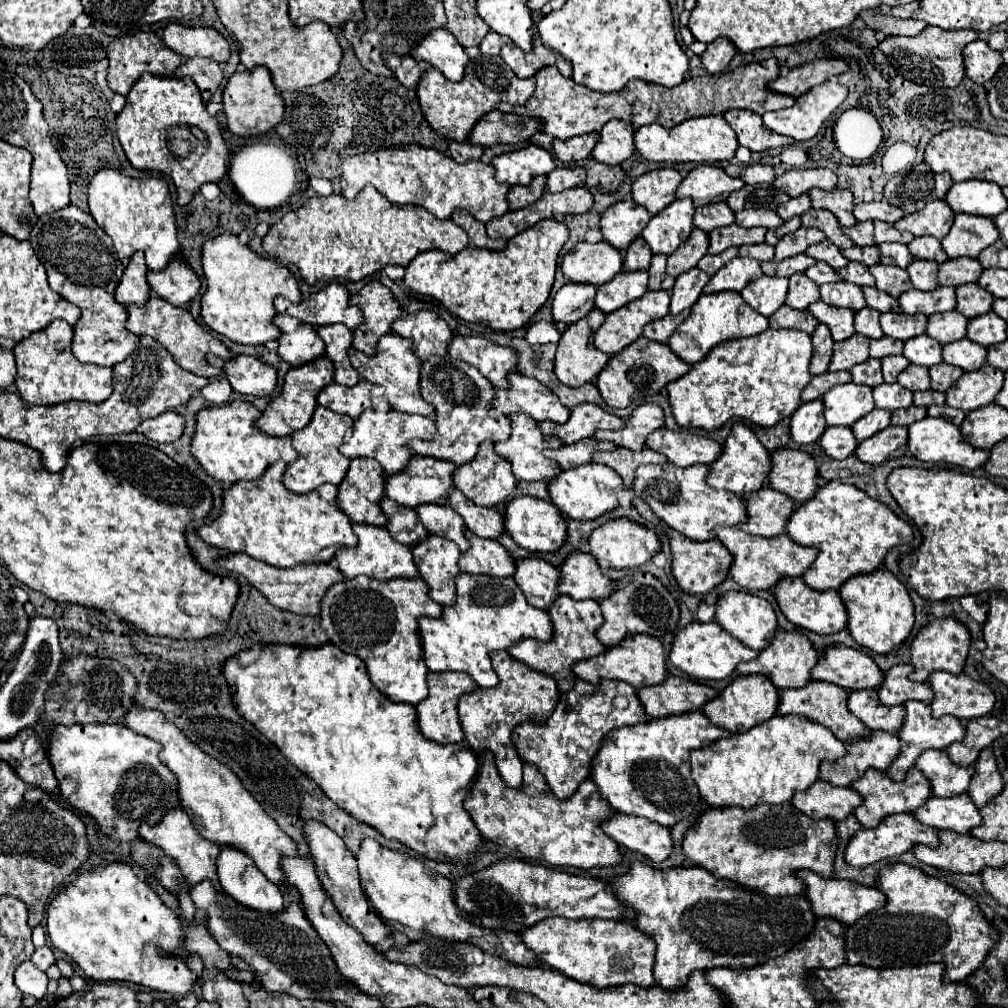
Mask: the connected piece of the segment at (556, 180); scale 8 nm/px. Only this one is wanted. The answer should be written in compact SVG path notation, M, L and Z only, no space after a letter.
M576 166L576 168L556 168L548 174L546 182L546 192L562 192L574 186L584 186L586 182L586 170Z

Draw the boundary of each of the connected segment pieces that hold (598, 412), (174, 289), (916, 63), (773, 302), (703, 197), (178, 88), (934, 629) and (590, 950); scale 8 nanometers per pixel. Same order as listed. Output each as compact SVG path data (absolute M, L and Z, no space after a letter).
M582 404L570 410L570 420L566 424L542 422L540 430L546 436L556 436L564 444L576 444L584 438L592 438L596 430L620 430L626 422L616 414L602 410L596 404Z
M180 258L160 272L148 272L148 284L154 294L178 308L186 308L200 292L200 278Z
M926 26L918 36L904 38L904 36L888 36L880 42L882 54L888 58L888 62L896 68L900 76L904 76L910 82L924 84L924 86L936 86L936 88L954 88L964 78L964 60L962 50L966 44L978 40L978 32L974 30L940 30L938 26Z
M762 276L742 290L742 298L748 306L752 306L756 312L768 318L784 304L786 292L788 292L788 278Z
M712 164L696 166L678 186L676 198L692 198L694 206L706 206L710 202L724 202L730 192L740 190L744 182L728 176L722 168Z
M142 74L126 96L126 106L116 118L116 134L126 152L126 158L136 170L162 172L172 178L178 188L178 204L186 206L192 196L206 182L220 182L228 172L230 152L214 116L206 112L198 86L190 78L162 78L156 74Z
M952 616L936 618L928 626L924 626L912 642L912 666L914 666L912 678L914 678L914 682L926 682L930 678L930 674L936 670L960 674L964 670L968 648L970 648L970 632L962 622L954 620Z
M548 918L524 930L522 938L524 944L530 950L534 950L534 954L542 962L578 982L586 982L598 988L622 984L634 984L640 988L656 986L652 974L656 944L652 938L646 938L646 934L630 922L598 920L598 918L596 920Z

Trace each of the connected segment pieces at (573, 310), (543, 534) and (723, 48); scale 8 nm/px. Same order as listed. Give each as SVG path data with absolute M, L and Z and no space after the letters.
M564 284L552 302L552 314L556 322L574 324L576 320L584 318L588 312L594 310L594 296L596 286L582 286L582 284Z
M518 496L508 504L504 522L506 522L506 532L512 536L512 540L528 552L556 552L562 548L562 544L568 538L566 518L550 500Z
M716 38L712 44L708 44L706 52L702 54L704 68L710 74L718 74L728 68L734 54L736 54L736 46L728 38Z

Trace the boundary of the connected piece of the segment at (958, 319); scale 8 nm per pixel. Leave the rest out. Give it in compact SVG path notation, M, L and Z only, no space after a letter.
M958 310L932 314L928 318L926 334L938 340L940 344L948 344L966 336L966 324L968 324L968 318L962 316Z

